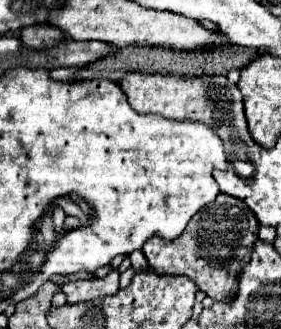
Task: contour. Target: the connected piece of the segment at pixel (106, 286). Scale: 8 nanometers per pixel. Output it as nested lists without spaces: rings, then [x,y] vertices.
[[[112,270],[106,278],[68,282],[62,286],[62,290],[64,290],[68,302],[82,302],[82,300],[94,300],[100,296],[116,294],[118,292],[118,270]]]

